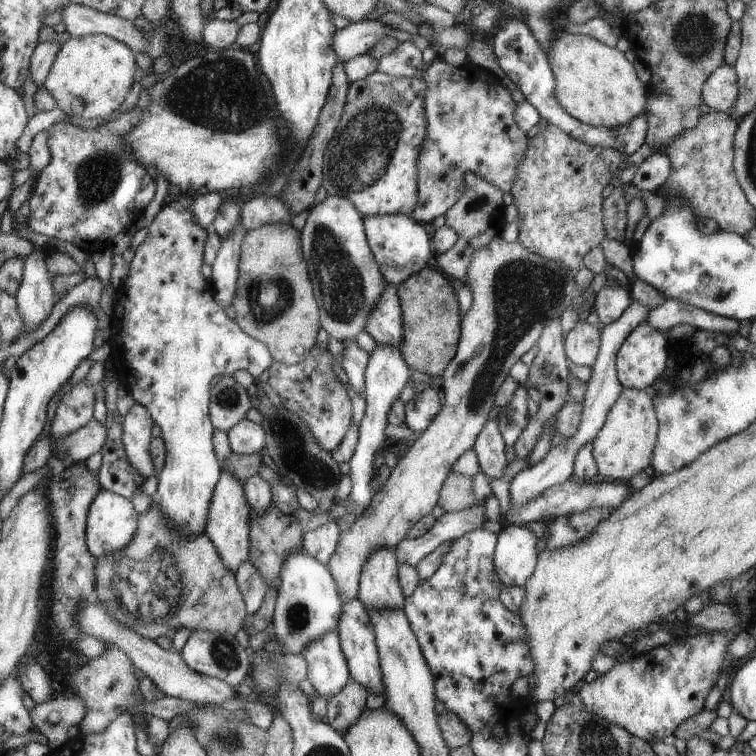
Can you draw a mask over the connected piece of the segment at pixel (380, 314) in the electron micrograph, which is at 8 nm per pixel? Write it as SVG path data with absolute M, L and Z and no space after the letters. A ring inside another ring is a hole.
M388 284L376 308L369 314L364 330L377 346L393 346L399 350L404 344L404 324L400 314L400 300L396 295L396 287Z

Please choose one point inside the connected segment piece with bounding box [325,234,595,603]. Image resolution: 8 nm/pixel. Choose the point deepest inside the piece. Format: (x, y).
(514, 291)

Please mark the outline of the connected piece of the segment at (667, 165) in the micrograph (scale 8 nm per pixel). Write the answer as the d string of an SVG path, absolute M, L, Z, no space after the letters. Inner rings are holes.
M653 153L635 167L631 185L642 192L651 193L651 190L656 190L659 186L664 185L668 175L672 173L671 163L664 153Z

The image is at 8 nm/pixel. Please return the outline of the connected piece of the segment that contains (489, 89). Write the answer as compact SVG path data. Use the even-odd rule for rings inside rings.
M440 55L429 64L422 77L428 84L428 93L424 98L424 112L428 118L428 134L418 158L417 206L409 218L416 222L432 222L437 216L452 208L467 189L467 174L477 174L495 184L503 192L510 192L516 181L517 169L528 150L528 137L517 126L516 104L509 90L492 73L485 73L481 66L466 62L459 68L449 66Z

